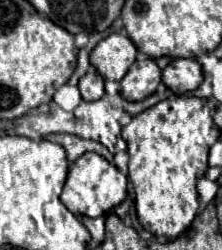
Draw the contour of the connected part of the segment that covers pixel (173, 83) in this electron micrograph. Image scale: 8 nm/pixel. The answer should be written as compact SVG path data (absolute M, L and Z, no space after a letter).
M177 58L177 60L171 60L161 70L161 80L171 92L185 94L195 90L203 82L203 70L197 60Z

